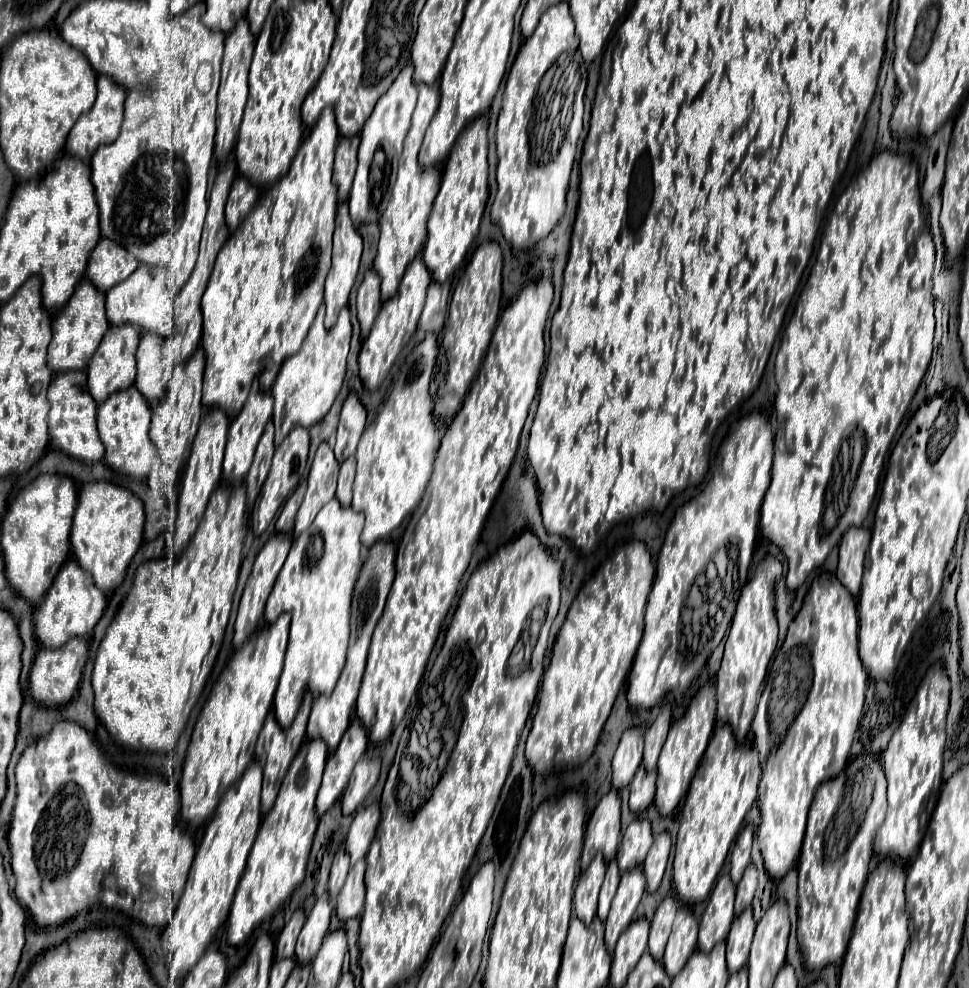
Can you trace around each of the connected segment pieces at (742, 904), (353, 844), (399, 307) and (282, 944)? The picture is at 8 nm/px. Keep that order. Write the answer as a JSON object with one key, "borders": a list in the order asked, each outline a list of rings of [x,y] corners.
{"borders":[[[[754,863],[748,865],[748,869],[744,871],[744,877],[738,883],[738,891],[736,891],[736,915],[742,913],[746,907],[750,907],[754,893],[756,893],[756,883],[758,883],[758,871],[754,867]]],[[[370,803],[354,813],[354,821],[348,829],[348,839],[346,839],[346,851],[352,863],[356,863],[368,853],[368,847],[376,835],[378,821],[380,821],[378,803]]],[[[418,253],[414,257],[414,261],[408,265],[408,269],[406,269],[406,273],[398,285],[396,295],[390,297],[386,303],[382,303],[382,309],[380,309],[374,325],[372,325],[372,331],[362,343],[362,349],[358,355],[360,377],[370,391],[374,391],[384,381],[384,377],[388,375],[390,367],[394,365],[396,357],[400,355],[402,347],[410,341],[412,333],[416,331],[422,307],[424,307],[424,297],[426,297],[428,285],[430,285],[430,273],[422,261],[422,255]]],[[[302,909],[294,911],[290,921],[284,925],[280,937],[278,937],[278,943],[276,943],[276,959],[284,959],[284,957],[294,957],[294,945],[296,945],[296,937],[302,929],[306,921],[306,915]]]]}

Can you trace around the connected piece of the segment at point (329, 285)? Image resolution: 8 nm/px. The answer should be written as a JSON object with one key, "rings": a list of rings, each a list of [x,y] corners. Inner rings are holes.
{"rings":[[[344,201],[338,205],[338,211],[336,211],[336,231],[334,231],[334,239],[332,239],[332,267],[326,277],[326,285],[324,285],[324,305],[326,305],[324,325],[328,329],[336,323],[338,311],[344,305],[348,305],[350,289],[356,281],[356,273],[358,273],[358,265],[360,265],[360,255],[362,255],[362,237],[358,235],[356,227],[348,215],[348,203]]]}

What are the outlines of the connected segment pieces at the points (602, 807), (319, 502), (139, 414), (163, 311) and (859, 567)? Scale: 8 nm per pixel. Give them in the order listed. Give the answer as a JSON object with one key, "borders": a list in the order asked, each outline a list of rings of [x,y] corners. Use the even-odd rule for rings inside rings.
{"borders":[[[[612,789],[598,801],[594,813],[588,819],[580,867],[586,869],[596,853],[602,853],[604,859],[610,861],[616,855],[618,835],[620,835],[620,795],[616,789]]],[[[320,443],[308,473],[308,489],[296,515],[296,525],[292,531],[294,537],[306,531],[312,525],[316,513],[334,497],[336,477],[338,477],[338,461],[334,459],[332,443]]],[[[132,385],[124,393],[112,393],[104,405],[98,407],[98,431],[106,447],[104,461],[120,473],[126,473],[136,479],[146,479],[156,455],[156,445],[150,441],[150,405],[144,395]]],[[[138,265],[136,273],[132,273],[132,277],[124,279],[120,285],[114,285],[112,289],[106,291],[108,321],[114,325],[134,323],[142,331],[152,331],[160,337],[168,337],[174,331],[172,309],[174,309],[177,294],[166,285],[164,275],[154,275],[154,269],[150,265]]],[[[850,527],[842,541],[840,541],[840,553],[838,553],[838,581],[848,589],[852,597],[858,597],[860,593],[860,579],[864,571],[864,555],[870,545],[870,531],[862,527]]]]}

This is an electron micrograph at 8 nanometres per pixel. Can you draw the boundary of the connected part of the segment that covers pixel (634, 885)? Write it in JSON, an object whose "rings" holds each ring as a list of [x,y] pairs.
{"rings":[[[628,869],[628,873],[620,875],[620,885],[612,901],[608,919],[604,923],[606,925],[606,947],[610,953],[614,953],[620,933],[630,925],[644,889],[646,889],[646,879],[644,879],[642,869]]]}

